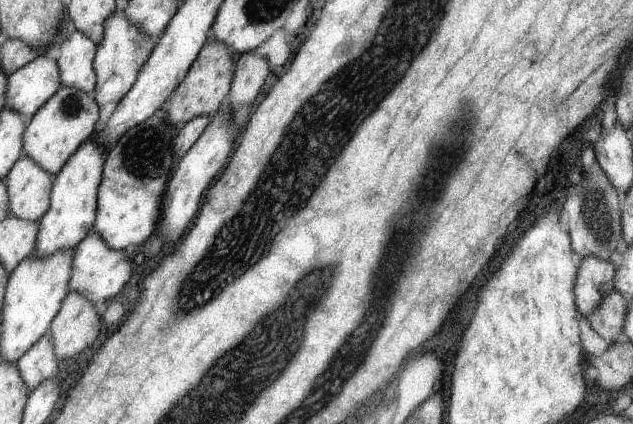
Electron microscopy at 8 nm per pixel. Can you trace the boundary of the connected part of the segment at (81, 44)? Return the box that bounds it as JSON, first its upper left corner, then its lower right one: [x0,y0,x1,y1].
[56,30,98,93]

